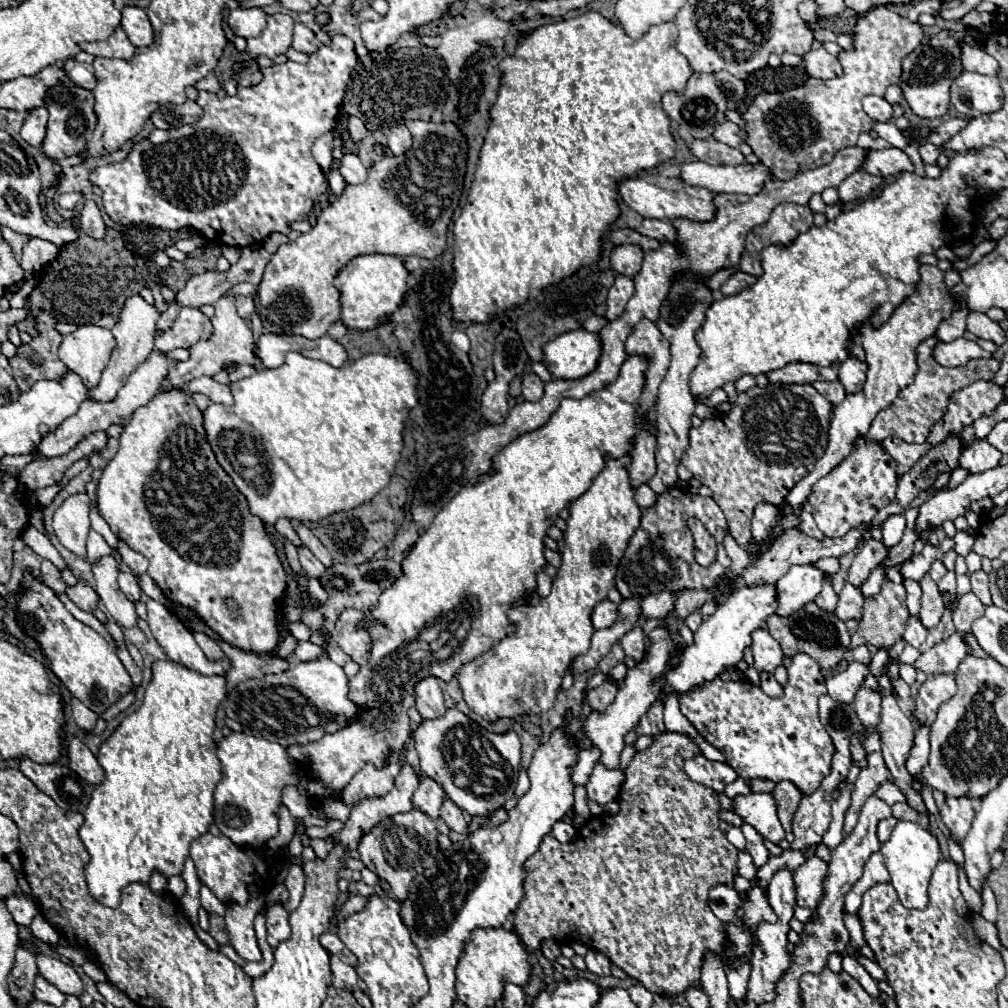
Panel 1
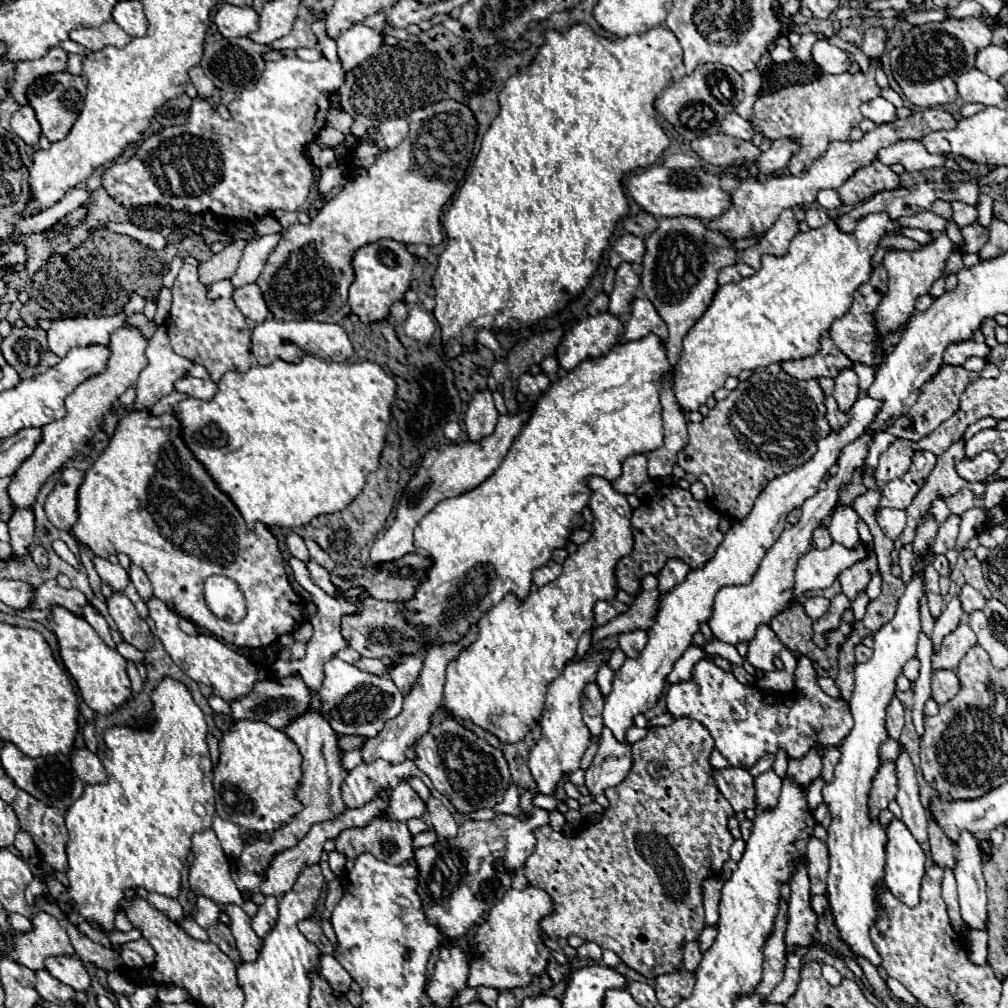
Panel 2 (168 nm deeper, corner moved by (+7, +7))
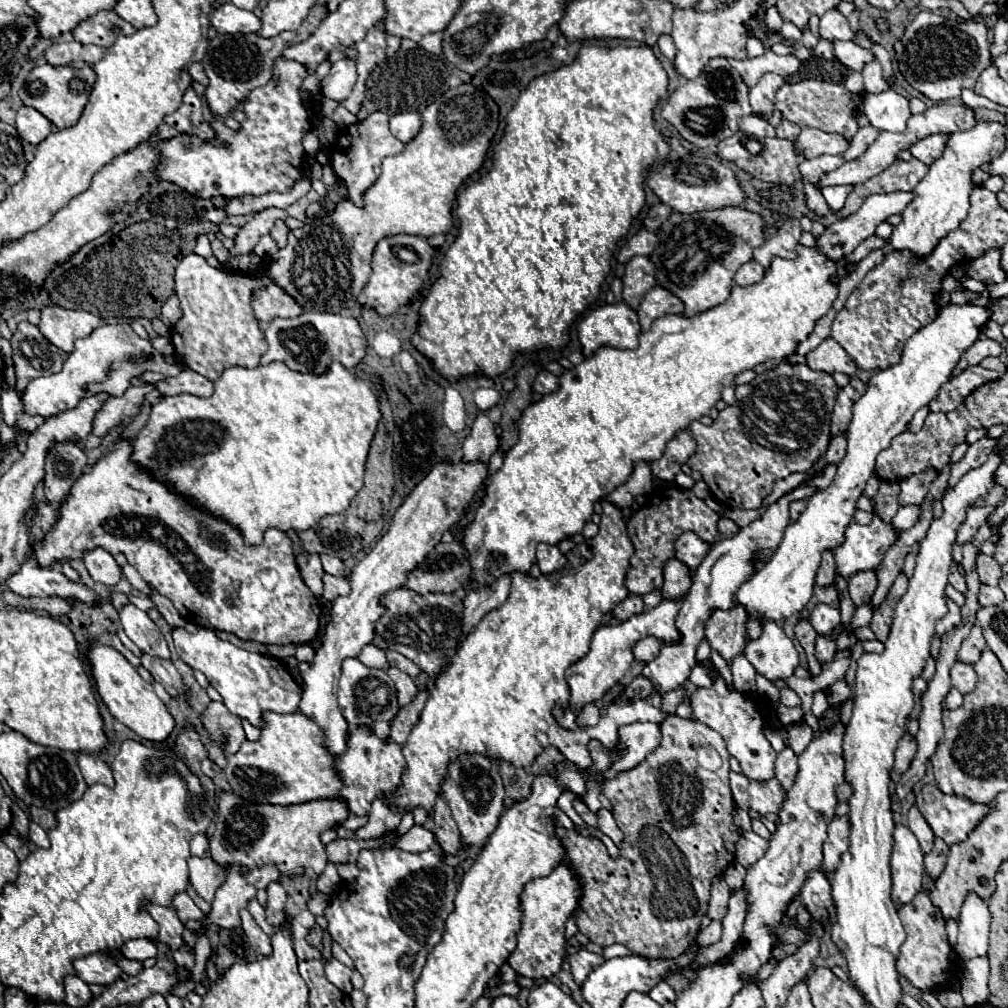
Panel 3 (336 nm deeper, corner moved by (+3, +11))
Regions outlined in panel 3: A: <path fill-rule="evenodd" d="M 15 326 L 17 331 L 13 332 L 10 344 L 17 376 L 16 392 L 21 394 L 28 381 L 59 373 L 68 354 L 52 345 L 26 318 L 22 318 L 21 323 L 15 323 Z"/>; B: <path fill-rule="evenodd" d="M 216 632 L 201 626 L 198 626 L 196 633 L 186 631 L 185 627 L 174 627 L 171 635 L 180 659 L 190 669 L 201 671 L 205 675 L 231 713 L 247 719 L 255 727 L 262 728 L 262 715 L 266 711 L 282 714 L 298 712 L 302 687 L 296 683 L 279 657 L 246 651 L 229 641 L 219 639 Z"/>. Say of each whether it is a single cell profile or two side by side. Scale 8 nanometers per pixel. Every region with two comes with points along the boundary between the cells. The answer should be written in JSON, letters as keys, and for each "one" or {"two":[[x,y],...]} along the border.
{"A":"one","B":"one"}

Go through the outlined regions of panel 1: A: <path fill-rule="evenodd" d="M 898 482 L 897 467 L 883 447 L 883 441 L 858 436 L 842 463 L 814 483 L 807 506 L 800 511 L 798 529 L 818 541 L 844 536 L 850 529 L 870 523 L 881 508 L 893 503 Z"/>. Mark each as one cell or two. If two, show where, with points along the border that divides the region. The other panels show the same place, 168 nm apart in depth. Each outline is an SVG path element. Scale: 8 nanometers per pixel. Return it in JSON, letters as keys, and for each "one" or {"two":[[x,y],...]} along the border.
{"A":{"two":[[807,506],[810,509],[815,524],[827,537]]}}

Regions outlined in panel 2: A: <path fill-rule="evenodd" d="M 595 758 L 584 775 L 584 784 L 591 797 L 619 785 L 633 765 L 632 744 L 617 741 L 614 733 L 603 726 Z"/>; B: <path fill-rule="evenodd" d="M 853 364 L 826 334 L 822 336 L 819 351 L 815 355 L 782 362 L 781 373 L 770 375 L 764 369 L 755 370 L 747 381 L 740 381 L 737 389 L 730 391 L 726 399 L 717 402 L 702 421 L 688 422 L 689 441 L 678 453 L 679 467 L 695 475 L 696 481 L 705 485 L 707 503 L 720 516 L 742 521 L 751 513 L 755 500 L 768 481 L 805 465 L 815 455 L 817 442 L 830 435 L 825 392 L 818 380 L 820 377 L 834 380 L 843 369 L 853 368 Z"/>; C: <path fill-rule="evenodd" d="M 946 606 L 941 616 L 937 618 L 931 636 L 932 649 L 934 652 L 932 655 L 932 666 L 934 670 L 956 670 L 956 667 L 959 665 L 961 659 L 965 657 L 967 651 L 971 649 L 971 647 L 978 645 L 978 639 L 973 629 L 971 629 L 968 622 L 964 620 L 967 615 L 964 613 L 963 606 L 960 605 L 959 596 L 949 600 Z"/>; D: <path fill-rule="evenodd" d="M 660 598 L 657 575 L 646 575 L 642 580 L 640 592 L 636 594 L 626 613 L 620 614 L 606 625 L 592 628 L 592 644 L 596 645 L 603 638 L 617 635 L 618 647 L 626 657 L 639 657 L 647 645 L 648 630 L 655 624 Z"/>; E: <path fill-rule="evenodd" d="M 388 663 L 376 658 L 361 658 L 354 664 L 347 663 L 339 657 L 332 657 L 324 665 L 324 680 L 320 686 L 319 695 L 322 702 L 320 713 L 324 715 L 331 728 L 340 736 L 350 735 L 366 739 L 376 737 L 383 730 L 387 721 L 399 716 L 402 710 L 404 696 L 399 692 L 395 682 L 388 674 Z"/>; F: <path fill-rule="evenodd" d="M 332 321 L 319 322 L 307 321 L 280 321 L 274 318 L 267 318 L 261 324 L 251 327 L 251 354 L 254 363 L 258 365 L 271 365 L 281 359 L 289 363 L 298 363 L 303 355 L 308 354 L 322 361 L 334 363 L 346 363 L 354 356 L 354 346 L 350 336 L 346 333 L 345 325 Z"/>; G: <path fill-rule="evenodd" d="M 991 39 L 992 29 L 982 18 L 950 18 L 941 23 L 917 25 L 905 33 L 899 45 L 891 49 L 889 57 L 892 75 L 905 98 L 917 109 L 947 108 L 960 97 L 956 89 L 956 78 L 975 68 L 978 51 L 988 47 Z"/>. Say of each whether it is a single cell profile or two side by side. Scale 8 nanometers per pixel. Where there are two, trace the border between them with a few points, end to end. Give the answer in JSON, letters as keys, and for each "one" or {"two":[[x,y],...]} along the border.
{"A":"one","B":{"two":[[782,371],[796,378],[815,378],[817,380]]},"C":{"two":[[963,619],[942,640],[939,648],[934,652]]},"D":{"two":[[647,632],[641,629],[632,629],[629,632],[617,635]]},"E":{"two":[[353,664],[358,668],[375,674],[387,674]]},"F":"one","G":"one"}

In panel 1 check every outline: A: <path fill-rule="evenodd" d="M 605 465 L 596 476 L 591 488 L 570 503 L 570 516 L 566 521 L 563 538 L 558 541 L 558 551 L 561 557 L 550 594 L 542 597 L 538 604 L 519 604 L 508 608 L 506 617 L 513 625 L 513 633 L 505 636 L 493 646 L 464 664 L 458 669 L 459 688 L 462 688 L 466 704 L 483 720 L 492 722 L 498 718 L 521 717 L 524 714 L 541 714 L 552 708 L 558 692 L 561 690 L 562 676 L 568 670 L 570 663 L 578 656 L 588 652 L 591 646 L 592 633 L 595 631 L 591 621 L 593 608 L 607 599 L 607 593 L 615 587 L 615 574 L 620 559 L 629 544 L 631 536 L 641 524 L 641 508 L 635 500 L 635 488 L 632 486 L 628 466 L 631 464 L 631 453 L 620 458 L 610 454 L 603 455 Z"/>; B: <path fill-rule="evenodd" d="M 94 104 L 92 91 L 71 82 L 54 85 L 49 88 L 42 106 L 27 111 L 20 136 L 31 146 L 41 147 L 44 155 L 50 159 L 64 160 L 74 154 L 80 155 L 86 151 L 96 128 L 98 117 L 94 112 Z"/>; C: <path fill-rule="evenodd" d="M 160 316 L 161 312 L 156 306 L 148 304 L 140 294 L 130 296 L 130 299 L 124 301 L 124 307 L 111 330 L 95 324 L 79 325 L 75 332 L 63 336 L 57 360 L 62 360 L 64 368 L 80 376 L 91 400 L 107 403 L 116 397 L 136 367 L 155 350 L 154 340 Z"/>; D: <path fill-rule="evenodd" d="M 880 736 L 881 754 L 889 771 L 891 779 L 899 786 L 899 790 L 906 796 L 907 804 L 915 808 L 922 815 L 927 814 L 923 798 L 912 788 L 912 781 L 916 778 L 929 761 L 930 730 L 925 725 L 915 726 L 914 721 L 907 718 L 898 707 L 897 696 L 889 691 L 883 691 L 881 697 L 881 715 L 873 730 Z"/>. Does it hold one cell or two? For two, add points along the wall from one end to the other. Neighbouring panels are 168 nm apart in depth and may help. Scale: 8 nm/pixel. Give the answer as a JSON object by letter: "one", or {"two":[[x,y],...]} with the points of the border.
{"A":"one","B":{"two":[[42,105],[47,109],[48,119],[41,146]]},"C":{"two":[[111,330],[115,347],[98,382],[89,391]]},"D":{"two":[[916,726],[912,748],[904,765],[912,779]]}}

